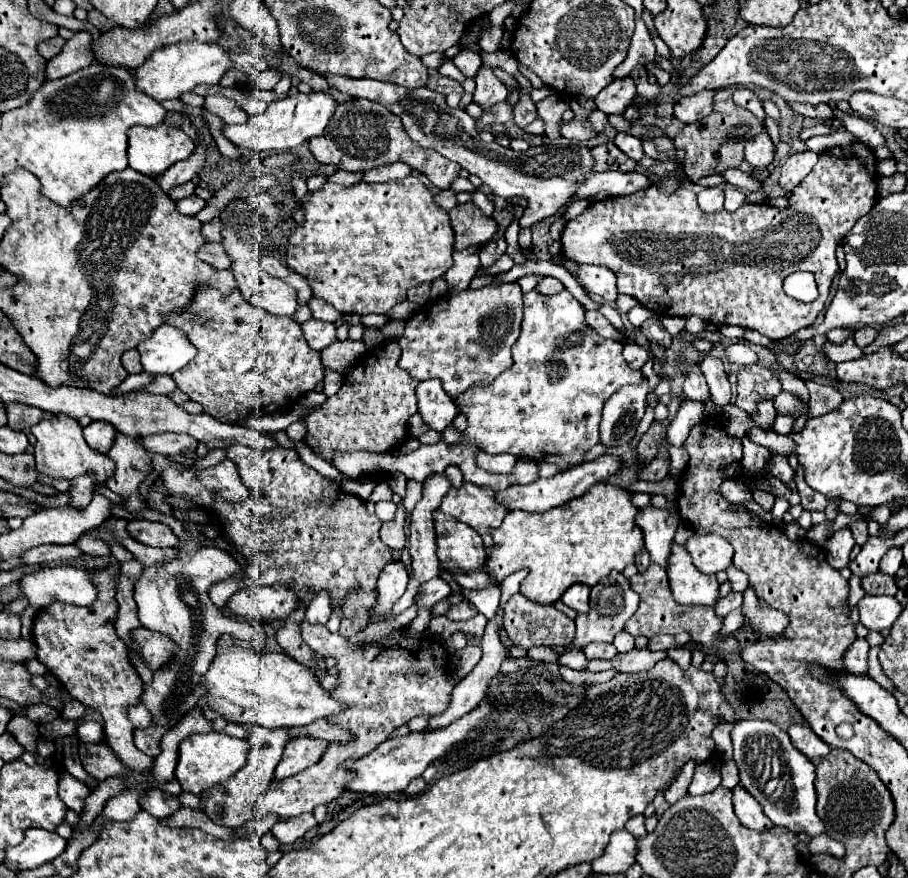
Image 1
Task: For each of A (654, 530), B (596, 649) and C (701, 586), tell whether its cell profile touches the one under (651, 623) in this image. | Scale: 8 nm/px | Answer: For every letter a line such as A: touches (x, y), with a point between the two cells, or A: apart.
A: touches (659, 565)
B: apart
C: touches (679, 602)

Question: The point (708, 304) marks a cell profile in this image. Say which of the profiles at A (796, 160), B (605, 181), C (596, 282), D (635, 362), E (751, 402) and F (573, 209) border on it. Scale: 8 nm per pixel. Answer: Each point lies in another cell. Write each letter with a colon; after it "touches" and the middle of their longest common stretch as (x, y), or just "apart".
A: touches (812, 167)
B: touches (630, 193)
C: touches (610, 270)
D: apart
E: apart
F: touches (580, 213)

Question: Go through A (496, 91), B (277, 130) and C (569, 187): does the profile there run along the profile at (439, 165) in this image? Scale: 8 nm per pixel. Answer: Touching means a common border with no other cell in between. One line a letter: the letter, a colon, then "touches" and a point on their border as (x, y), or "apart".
A: apart
B: touches (326, 125)
C: touches (406, 131)

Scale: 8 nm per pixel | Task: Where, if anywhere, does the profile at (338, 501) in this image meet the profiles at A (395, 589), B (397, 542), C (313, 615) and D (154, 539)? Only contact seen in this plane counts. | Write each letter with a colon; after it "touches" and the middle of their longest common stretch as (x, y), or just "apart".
A: touches (376, 583)
B: touches (382, 539)
C: touches (318, 594)
D: apart

